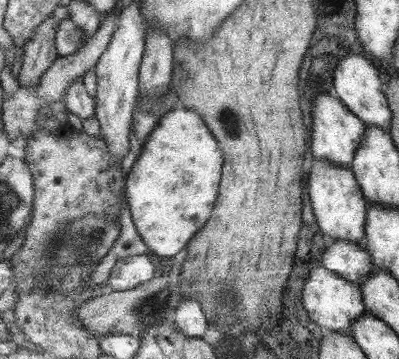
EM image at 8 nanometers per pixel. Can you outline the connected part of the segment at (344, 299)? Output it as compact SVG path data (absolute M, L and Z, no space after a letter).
M320 266L313 268L304 281L300 304L309 320L335 333L350 334L351 323L366 313L360 286Z

